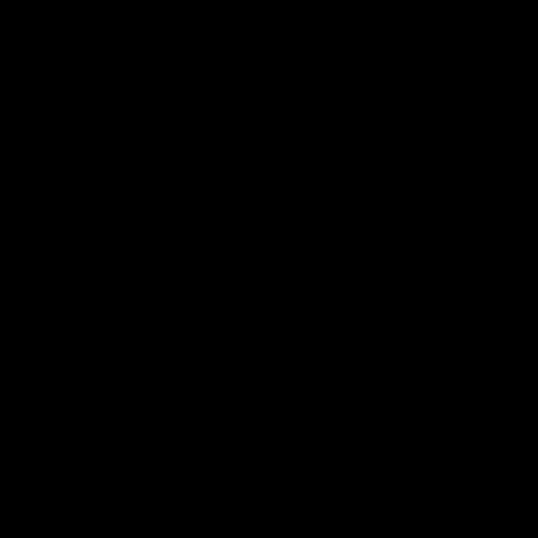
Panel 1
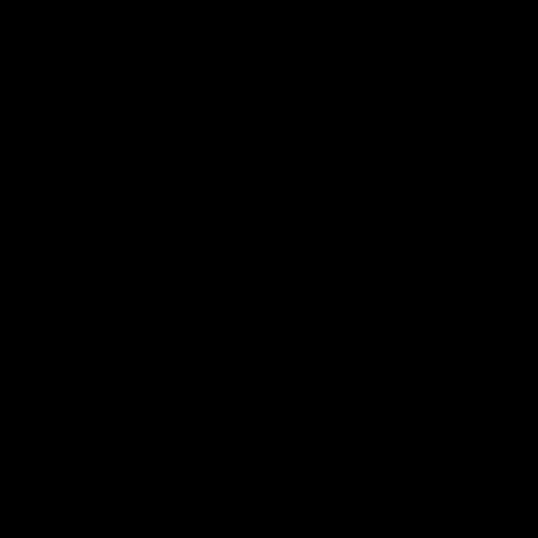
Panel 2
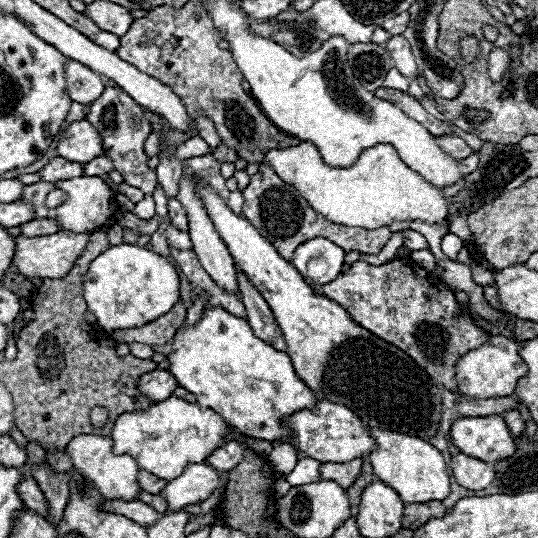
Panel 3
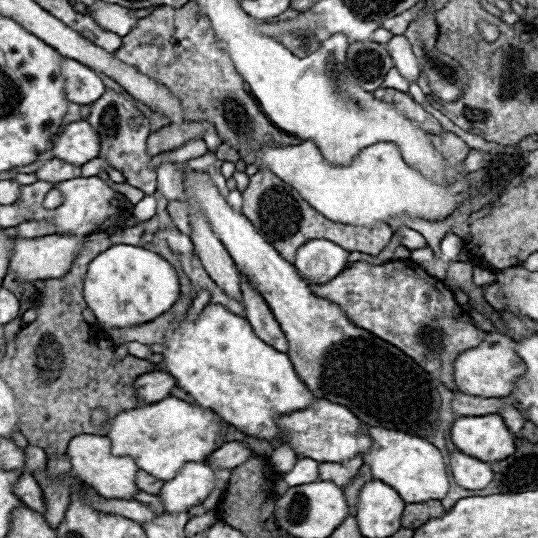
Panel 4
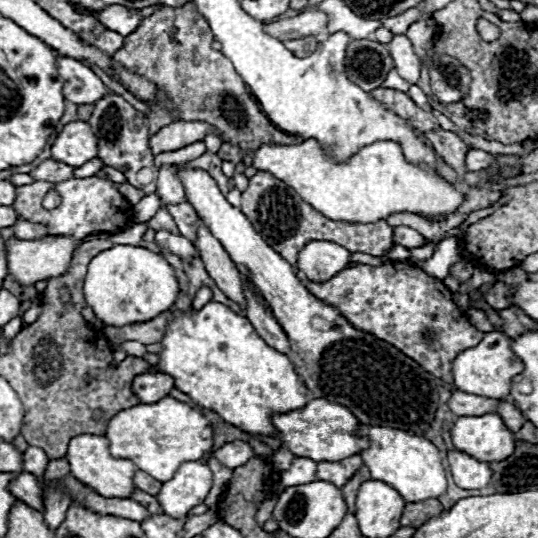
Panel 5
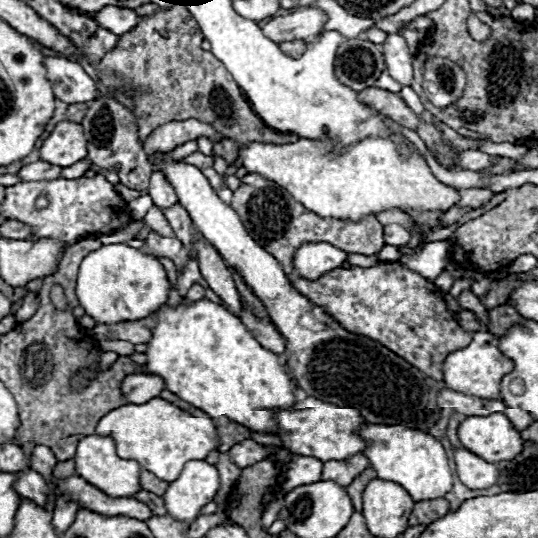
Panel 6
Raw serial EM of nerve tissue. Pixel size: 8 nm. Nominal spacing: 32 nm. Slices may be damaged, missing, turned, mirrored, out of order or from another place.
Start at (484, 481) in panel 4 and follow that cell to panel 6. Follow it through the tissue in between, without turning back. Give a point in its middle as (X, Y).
(475, 473)

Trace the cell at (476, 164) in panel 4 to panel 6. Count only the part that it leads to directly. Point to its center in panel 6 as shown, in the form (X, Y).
(471, 160)

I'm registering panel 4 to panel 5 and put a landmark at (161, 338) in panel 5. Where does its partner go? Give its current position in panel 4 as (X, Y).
(161, 338)

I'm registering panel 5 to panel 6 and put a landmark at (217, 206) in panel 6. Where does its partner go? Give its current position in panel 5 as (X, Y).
(225, 206)

